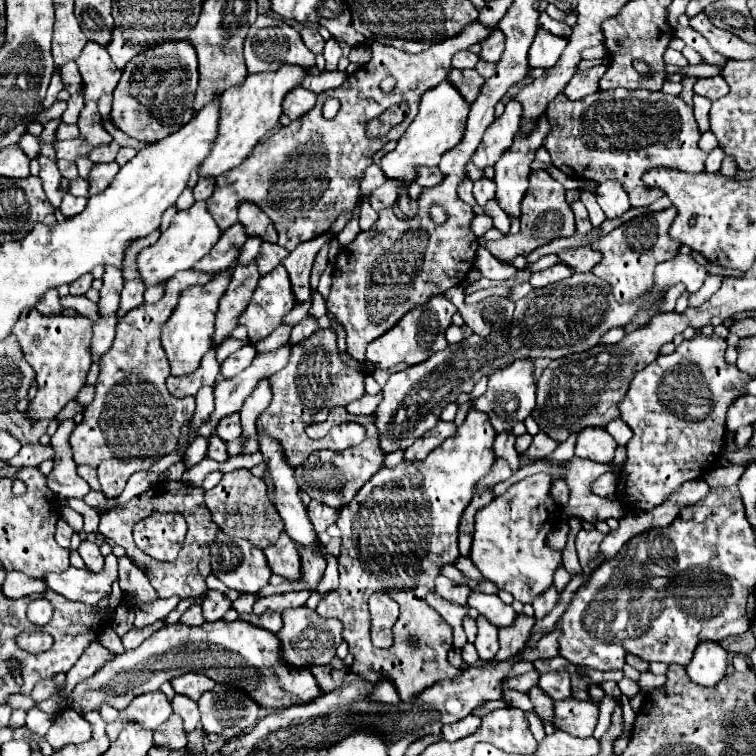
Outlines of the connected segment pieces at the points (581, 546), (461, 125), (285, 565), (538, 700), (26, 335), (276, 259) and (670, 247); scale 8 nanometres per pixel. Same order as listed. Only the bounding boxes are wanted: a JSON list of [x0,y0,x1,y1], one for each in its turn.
[[576,528,604,570],[380,80,470,182],[264,530,300,580],[528,686,554,724],[12,310,92,418],[256,242,288,274],[592,206,680,302]]

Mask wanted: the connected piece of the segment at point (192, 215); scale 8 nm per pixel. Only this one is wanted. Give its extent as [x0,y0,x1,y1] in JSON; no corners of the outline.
[138,202,222,286]

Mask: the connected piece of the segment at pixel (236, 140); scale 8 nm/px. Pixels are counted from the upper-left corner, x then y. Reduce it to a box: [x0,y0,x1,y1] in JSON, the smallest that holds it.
[198,64,314,178]

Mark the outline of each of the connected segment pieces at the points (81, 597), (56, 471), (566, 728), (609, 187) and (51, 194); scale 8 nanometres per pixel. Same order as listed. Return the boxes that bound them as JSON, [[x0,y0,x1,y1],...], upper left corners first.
[[44,554,118,604],[48,420,90,498],[554,700,598,736],[596,180,630,218],[37,154,64,208]]

